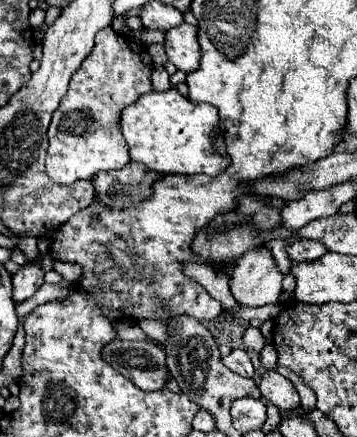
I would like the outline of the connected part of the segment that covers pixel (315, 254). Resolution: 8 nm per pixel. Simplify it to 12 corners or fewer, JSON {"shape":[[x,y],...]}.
{"shape":[[316,240],[288,248],[292,262],[314,262],[328,250]]}

